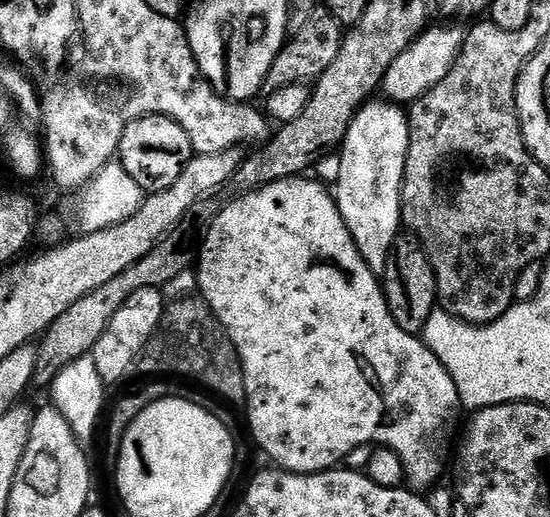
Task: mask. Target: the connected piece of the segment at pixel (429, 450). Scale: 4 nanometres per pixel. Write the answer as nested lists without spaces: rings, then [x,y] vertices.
[[[300,175],[288,177],[282,181],[271,182],[255,192],[245,195],[235,203],[231,203],[226,210],[223,210],[213,220],[208,222],[209,230],[205,233],[205,242],[199,245],[199,260],[195,265],[195,274],[197,273],[197,281],[201,284],[200,296],[207,302],[213,314],[221,320],[221,326],[225,328],[231,340],[235,343],[237,353],[241,356],[241,366],[245,372],[245,401],[249,405],[249,429],[253,432],[253,437],[257,440],[257,445],[270,457],[274,466],[280,467],[286,473],[323,473],[326,469],[331,469],[342,464],[341,461],[348,453],[356,451],[360,445],[372,445],[393,449],[394,452],[401,457],[402,463],[405,465],[405,471],[410,482],[418,481],[421,485],[429,485],[441,473],[441,452],[445,449],[445,440],[449,437],[449,421],[453,421],[457,417],[457,412],[462,412],[463,406],[461,403],[461,395],[455,385],[455,379],[451,377],[447,371],[447,367],[440,361],[434,353],[432,353],[425,344],[424,340],[418,334],[408,333],[399,327],[399,323],[395,323],[393,312],[389,309],[389,300],[385,297],[385,290],[382,282],[379,280],[378,274],[373,272],[372,267],[365,261],[365,256],[361,254],[360,247],[357,246],[356,239],[353,238],[353,232],[349,229],[349,225],[345,222],[345,217],[341,214],[341,209],[337,205],[334,194],[329,193],[317,181],[308,181],[308,176]]]

